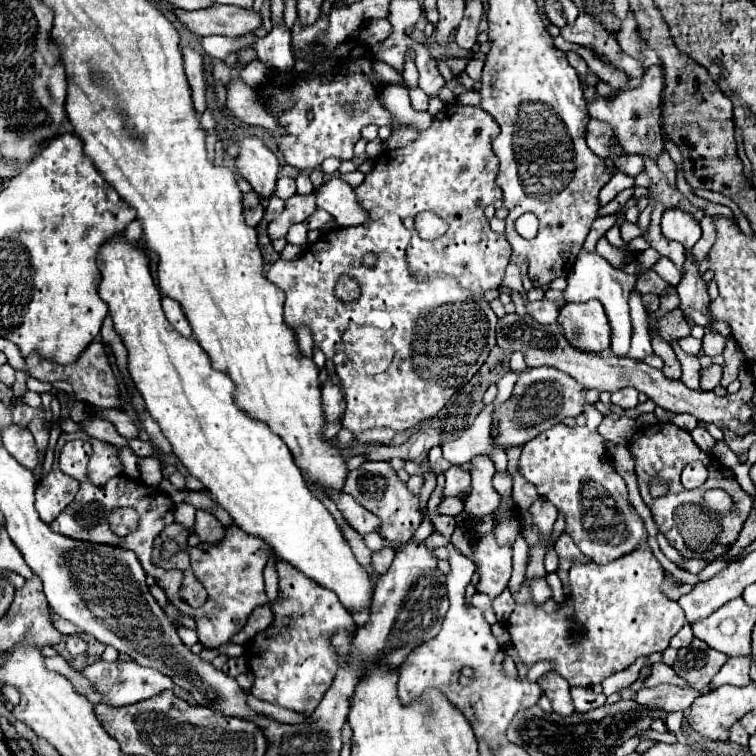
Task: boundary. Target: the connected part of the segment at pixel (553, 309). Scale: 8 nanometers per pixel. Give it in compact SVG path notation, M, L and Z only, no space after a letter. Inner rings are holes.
M542 298L538 302L528 302L528 314L538 320L540 324L554 324L556 318L558 318L558 310L560 310L560 304L554 302L554 300L548 300L548 298Z

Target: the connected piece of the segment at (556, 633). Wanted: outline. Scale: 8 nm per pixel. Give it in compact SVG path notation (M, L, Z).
M642 542L642 546L636 546L636 550L620 556L618 560L606 566L594 562L574 564L570 568L572 598L566 600L566 604L556 604L554 600L542 606L532 602L520 604L508 618L506 628L514 648L528 666L536 664L538 660L552 660L556 664L556 672L562 674L562 678L566 678L568 684L594 686L600 684L604 678L620 670L626 670L640 656L650 656L654 652L666 650L672 636L678 634L680 628L684 626L684 614L678 602L668 600L660 592L662 580L664 580L662 564L652 554L648 542Z

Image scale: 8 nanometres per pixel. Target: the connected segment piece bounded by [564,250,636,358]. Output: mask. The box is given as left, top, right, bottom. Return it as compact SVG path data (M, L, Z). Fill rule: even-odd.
M582 250L578 254L578 260L574 264L574 270L568 274L568 290L564 290L564 302L588 302L588 300L600 300L606 308L606 314L612 324L612 352L618 358L624 358L630 349L632 338L632 320L628 312L628 296L632 288L636 286L636 276L620 272L612 268L596 250L586 252Z

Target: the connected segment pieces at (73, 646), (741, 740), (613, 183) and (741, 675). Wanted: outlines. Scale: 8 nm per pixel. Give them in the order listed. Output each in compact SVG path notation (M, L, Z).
M68 636L66 640L66 650L72 654L72 656L78 656L78 654L86 654L86 640L82 640L80 636Z
M736 722L732 725L729 730L729 740L736 744L740 744L742 746L747 746L749 742L750 735L746 732L744 727Z
M622 172L615 173L608 184L600 191L600 206L605 206L612 201L619 192L626 188L632 188L633 186L635 186L634 179Z
M728 658L728 662L722 666L722 670L712 678L710 688L716 690L722 684L732 684L732 686L748 686L750 670L750 658Z

